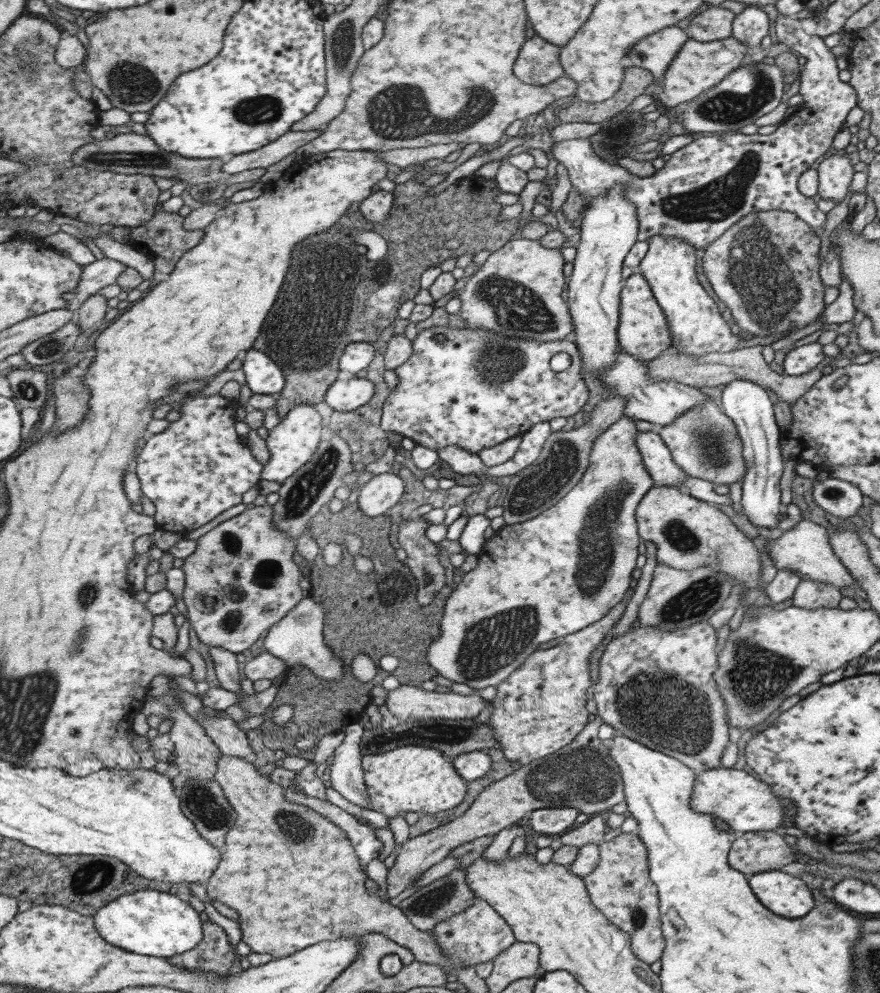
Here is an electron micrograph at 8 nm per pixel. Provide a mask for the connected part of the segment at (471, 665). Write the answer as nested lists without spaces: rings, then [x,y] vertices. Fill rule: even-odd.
[[[623,415],[621,418],[618,418],[612,425],[605,428],[605,432],[601,432],[595,438],[588,457],[587,469],[585,469],[585,473],[583,473],[577,484],[570,488],[568,494],[559,498],[557,503],[553,504],[549,509],[525,522],[503,525],[501,529],[494,533],[490,540],[484,541],[475,568],[464,574],[463,580],[457,584],[447,597],[444,611],[442,612],[442,619],[440,620],[440,634],[438,639],[433,641],[426,650],[426,662],[436,670],[439,676],[457,682],[457,684],[465,684],[465,686],[469,686],[474,691],[481,690],[485,686],[495,686],[504,678],[507,678],[507,675],[511,674],[526,659],[528,654],[535,651],[539,644],[549,642],[553,638],[560,639],[596,623],[630,591],[629,582],[632,578],[632,571],[636,569],[637,546],[639,546],[639,541],[641,540],[636,531],[635,510],[641,498],[652,486],[652,479],[645,471],[639,451],[633,444],[635,433],[637,433],[637,430],[631,417]]]

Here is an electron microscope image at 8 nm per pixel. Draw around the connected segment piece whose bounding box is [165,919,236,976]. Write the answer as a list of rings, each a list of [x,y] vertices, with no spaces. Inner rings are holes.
[[[207,919],[201,922],[201,941],[179,955],[165,959],[165,962],[177,965],[181,972],[211,972],[213,976],[227,976],[235,960],[236,952],[221,927]]]

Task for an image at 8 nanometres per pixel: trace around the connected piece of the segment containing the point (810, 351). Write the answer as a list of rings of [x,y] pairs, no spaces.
[[[814,341],[791,350],[785,350],[783,372],[789,376],[799,376],[815,368],[826,356],[821,345]]]

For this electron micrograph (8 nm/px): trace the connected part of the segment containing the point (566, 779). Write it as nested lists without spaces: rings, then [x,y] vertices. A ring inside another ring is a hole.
[[[599,717],[587,721],[575,738],[563,748],[519,766],[511,775],[483,787],[460,816],[400,844],[391,869],[386,872],[388,898],[405,890],[415,877],[444,859],[456,846],[479,836],[495,835],[502,828],[519,821],[525,812],[538,808],[571,807],[581,814],[592,816],[611,808],[625,808],[618,768],[609,756],[607,741],[597,737],[597,728],[601,723]]]

